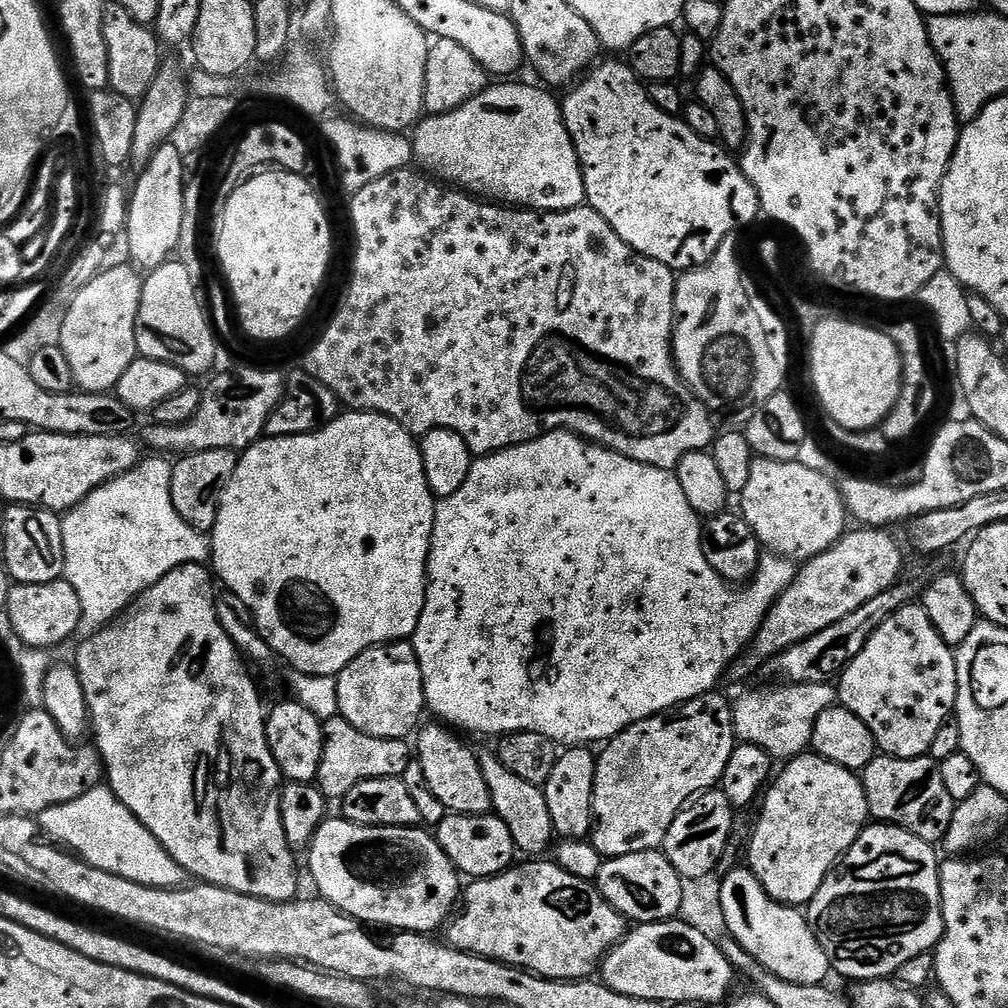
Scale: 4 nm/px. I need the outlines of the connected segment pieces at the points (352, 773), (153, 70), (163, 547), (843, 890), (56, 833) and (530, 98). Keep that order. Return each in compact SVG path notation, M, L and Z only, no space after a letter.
M338 715L333 720L323 721L324 725L324 749L322 750L322 762L318 766L318 774L315 778L315 785L320 789L320 793L324 795L329 801L340 802L343 801L346 794L350 794L350 790L354 790L354 786L358 786L358 782L366 782L370 778L386 778L387 776L395 776L397 778L403 777L406 766L410 762L410 744L407 739L391 740L390 738L374 738L370 734L362 734L362 730L358 730L354 726L350 726L350 722L346 722L343 716Z
M115 2L104 5L102 14L102 34L106 38L106 54L110 58L110 78L108 88L122 94L122 98L139 102L150 90L154 78L160 73L160 48L162 41L149 25L138 22L130 13Z
M160 454L141 459L130 470L98 486L80 504L63 513L63 579L74 586L82 602L79 635L87 638L112 623L133 599L170 570L183 564L204 564L210 556L210 540L194 530L174 510L173 461Z
M873 823L865 827L842 859L818 886L818 894L806 906L808 925L814 930L822 950L826 950L831 971L851 982L891 977L910 958L932 952L944 933L940 909L940 865L937 849L922 838L892 824Z
M101 782L95 788L91 788L82 798L74 798L74 802L66 802L54 806L50 810L40 813L38 817L40 831L45 837L51 838L57 845L71 850L90 866L98 870L106 870L106 874L118 874L118 878L130 878L130 882L138 882L142 886L154 886L155 888L179 888L185 883L186 873L174 858L160 845L158 838L138 822L122 802L113 796L112 789L107 783Z
M496 82L493 86L487 86L474 97L470 97L464 104L458 106L452 112L438 113L436 115L425 115L423 119L415 125L411 133L412 154L415 163L419 165L425 173L431 174L437 181L448 186L455 186L477 198L483 198L488 202L503 202L508 206L519 206L525 210L535 210L538 212L565 212L571 208L579 208L585 203L584 179L580 169L580 159L576 153L576 147L572 145L570 134L564 125L564 114L558 100L555 100L551 91L543 87L531 88L528 84L512 84L516 82Z

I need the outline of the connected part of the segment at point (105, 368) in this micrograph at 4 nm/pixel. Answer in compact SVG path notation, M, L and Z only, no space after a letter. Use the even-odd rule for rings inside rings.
M131 263L116 264L105 267L86 286L75 289L72 301L64 312L64 321L60 324L58 343L66 362L70 362L73 385L82 392L112 392L117 382L130 370L138 358L136 350L136 323L138 306L142 302L144 276Z

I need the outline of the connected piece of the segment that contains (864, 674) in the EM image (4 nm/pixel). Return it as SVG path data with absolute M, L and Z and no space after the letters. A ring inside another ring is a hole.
M916 602L905 604L904 607L898 609L890 618L886 618L886 622L882 622L882 626L878 626L878 630L874 630L874 634L870 634L866 646L862 646L862 654L858 654L858 658L854 658L848 663L838 677L839 703L843 707L850 709L854 714L858 714L858 718L862 718L862 722L866 722L866 726L870 726L870 734L874 734L876 747L883 755L902 758L903 760L928 755L930 746L934 742L934 734L938 734L938 729L942 726L942 722L946 722L953 715L957 694L958 670L956 669L956 653L949 644L942 642L938 630L934 630L934 622L930 622L924 607Z

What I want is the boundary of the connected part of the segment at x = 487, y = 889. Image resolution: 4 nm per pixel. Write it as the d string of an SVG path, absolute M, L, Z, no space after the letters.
M536 858L531 862L524 862L528 864L520 864L517 863L515 866L508 869L507 872L502 872L498 876L486 876L483 878L476 878L471 881L472 884L463 889L462 892L462 903L458 908L458 915L455 918L449 919L446 925L446 933L448 932L448 936L446 936L446 943L452 948L457 948L458 950L462 950L463 952L469 952L470 954L474 954L475 956L481 956L482 958L486 958L487 960L497 960L498 962L502 962L503 964L510 965L511 968L523 968L526 972L533 972L536 976L540 976L543 980L586 980L589 979L599 969L600 965L604 963L604 956L612 947L617 944L619 940L624 939L626 933L629 931L630 924L629 921L625 920L624 915L618 910L614 910L614 906L610 906L610 902L606 902L606 898L602 893L600 893L600 889L596 887L595 883L590 880L583 880L582 878L574 878L574 874L566 874L566 870L562 870L558 867L558 865L553 862L551 859L544 860L548 858Z

